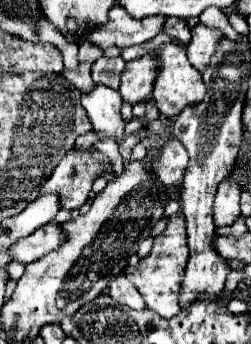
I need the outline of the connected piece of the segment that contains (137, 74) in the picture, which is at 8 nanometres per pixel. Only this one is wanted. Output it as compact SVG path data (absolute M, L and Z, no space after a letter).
M146 53L136 61L126 63L124 75L120 81L120 95L122 101L136 105L144 101L152 93L152 83L156 77L156 65L154 65L154 53Z

